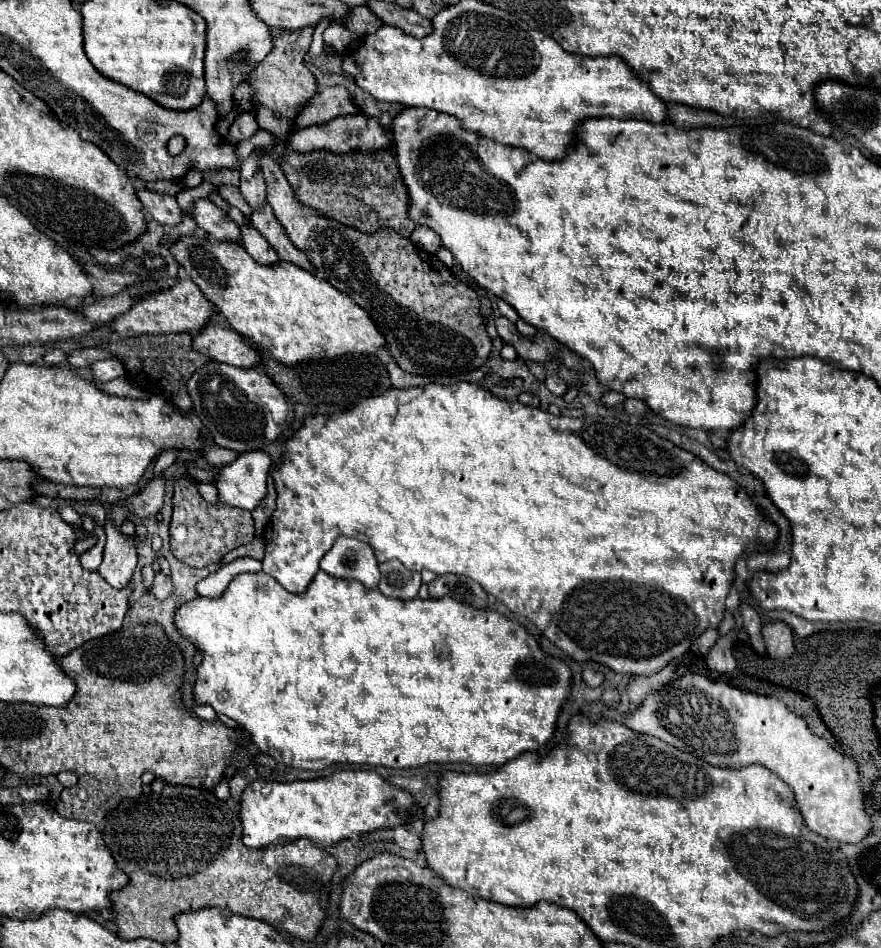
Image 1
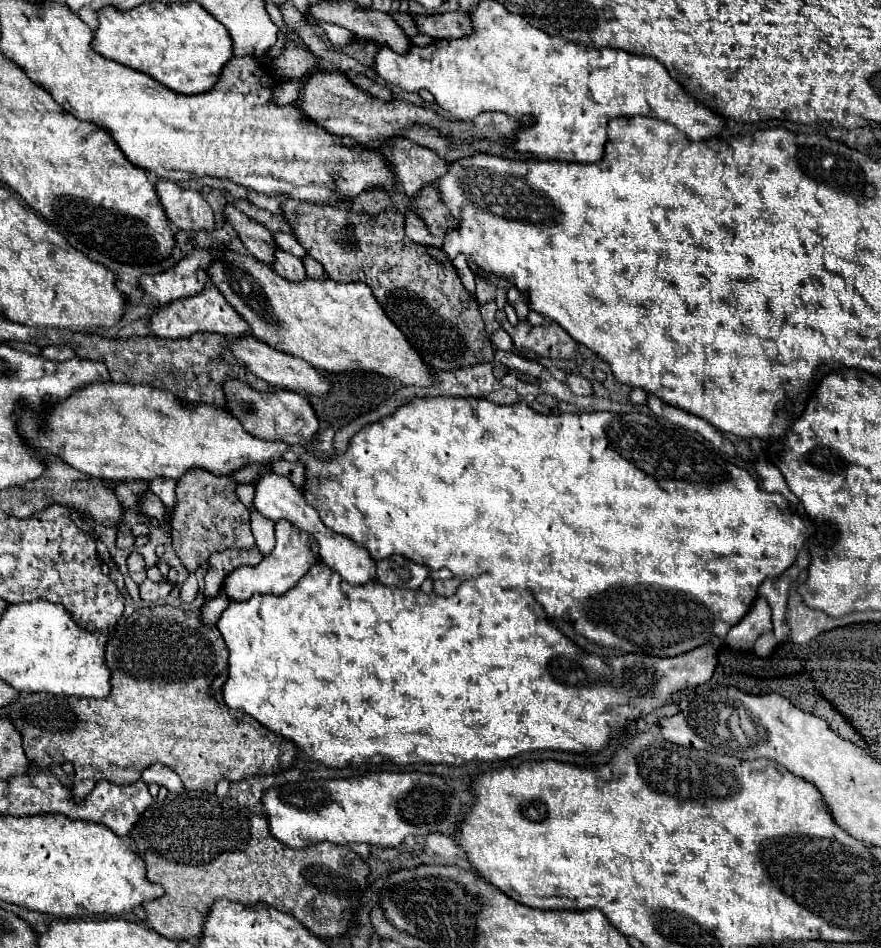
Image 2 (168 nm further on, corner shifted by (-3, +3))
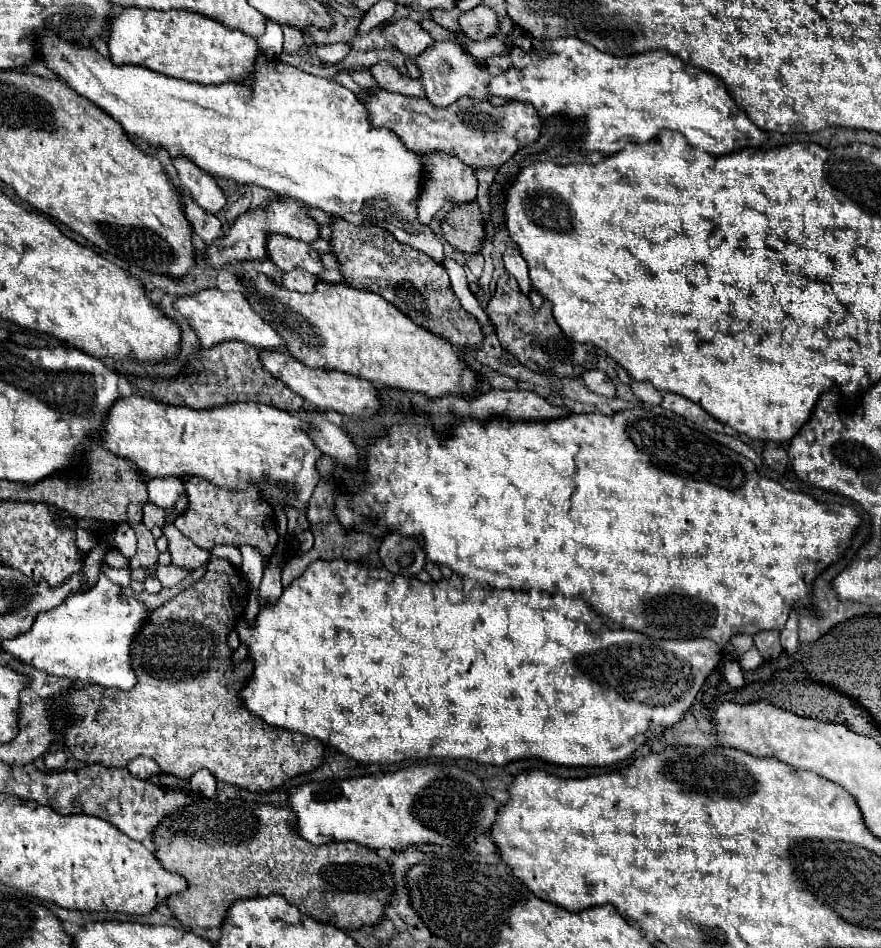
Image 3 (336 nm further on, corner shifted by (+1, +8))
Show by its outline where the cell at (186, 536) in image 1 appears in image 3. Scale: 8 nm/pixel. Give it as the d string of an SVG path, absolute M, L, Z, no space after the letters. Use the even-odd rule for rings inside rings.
M181 476L185 494L187 494L187 510L175 518L175 528L187 536L195 546L203 550L211 550L217 544L231 546L257 546L265 560L271 558L277 546L277 528L275 528L275 512L269 502L259 494L255 484L249 484L243 492L231 492L229 488L215 488L215 484L207 484L207 480L199 476Z

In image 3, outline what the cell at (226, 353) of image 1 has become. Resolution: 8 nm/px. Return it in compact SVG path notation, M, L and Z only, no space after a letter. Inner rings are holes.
M259 350L259 360L263 360L263 368L271 372L271 376L279 378L289 390L299 394L309 406L321 408L321 410L335 410L341 414L375 414L379 410L379 400L375 394L375 388L371 382L363 378L349 376L339 370L323 370L323 368L309 368L303 362L295 360L289 352L279 350L279 352L263 352Z

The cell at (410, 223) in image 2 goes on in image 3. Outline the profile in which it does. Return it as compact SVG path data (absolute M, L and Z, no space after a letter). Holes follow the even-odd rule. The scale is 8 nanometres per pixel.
M429 152L429 154L425 154L423 162L425 162L425 172L423 172L423 182L421 182L421 194L415 200L417 216L423 226L431 224L433 216L445 206L447 200L463 200L463 202L475 200L477 180L473 176L473 170L467 164L463 164L461 160L457 160L449 154L443 154L443 152Z

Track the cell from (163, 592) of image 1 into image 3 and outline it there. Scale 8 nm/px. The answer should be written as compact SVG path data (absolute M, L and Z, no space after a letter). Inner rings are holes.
M103 562L103 568L101 570L107 574L107 578L111 582L119 584L121 588L127 588L131 584L131 572L129 570L115 570L115 568L109 568L105 562Z

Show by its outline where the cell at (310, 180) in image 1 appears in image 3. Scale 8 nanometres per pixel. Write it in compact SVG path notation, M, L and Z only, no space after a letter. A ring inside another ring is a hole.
M475 200L467 204L455 204L447 218L441 220L441 230L443 238L457 250L467 254L479 252L483 238L483 214L479 204Z

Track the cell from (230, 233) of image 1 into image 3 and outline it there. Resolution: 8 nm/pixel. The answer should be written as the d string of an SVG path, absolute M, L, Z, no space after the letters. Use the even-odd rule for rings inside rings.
M271 236L267 242L269 260L279 266L283 272L293 268L303 268L311 274L319 274L323 270L319 254L301 240L291 240L289 236Z

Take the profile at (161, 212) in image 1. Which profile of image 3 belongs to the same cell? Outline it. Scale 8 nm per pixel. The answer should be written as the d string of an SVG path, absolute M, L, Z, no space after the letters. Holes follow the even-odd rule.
M179 190L181 194L181 204L183 204L183 210L185 210L185 216L193 228L193 232L205 242L205 244L211 244L215 238L223 236L223 228L221 228L221 222L215 214L203 210L201 206L197 206L189 196L187 192Z

